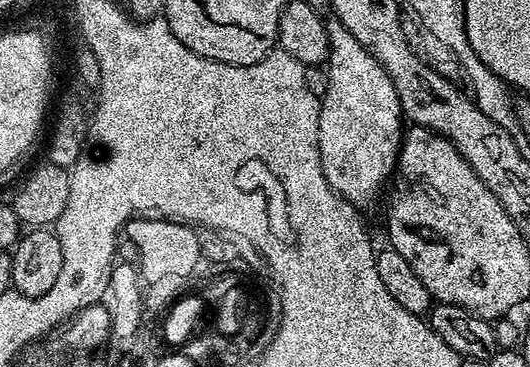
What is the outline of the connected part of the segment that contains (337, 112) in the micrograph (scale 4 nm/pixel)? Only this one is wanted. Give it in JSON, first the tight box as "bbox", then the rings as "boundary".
{"bbox":[319,19,405,207],"boundary":[[[334,19],[328,20],[326,27],[328,51],[325,68],[327,71],[327,86],[325,87],[325,95],[319,102],[319,154],[321,155],[321,171],[334,193],[345,198],[350,205],[364,207],[363,205],[369,204],[378,195],[379,188],[387,181],[387,176],[390,173],[392,176],[396,172],[399,160],[399,147],[403,144],[403,134],[405,132],[403,108],[397,99],[397,87],[393,87],[393,79],[389,79],[389,75],[385,75],[385,67],[381,67],[381,63],[377,63],[377,59],[373,59],[373,55],[369,55],[369,51],[365,51],[365,47],[361,47],[361,43],[357,43],[357,39],[353,39],[353,35],[349,35],[349,31],[339,21]]]}

